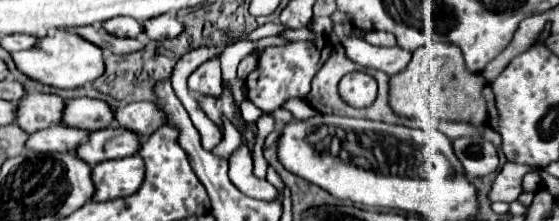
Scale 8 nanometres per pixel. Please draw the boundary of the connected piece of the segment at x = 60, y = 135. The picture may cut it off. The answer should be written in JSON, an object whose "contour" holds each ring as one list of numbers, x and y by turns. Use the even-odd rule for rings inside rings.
{"contour":[[56,124,30,134,26,140,26,148,36,152,64,152,74,150,82,140,86,140,86,136,88,132]]}

